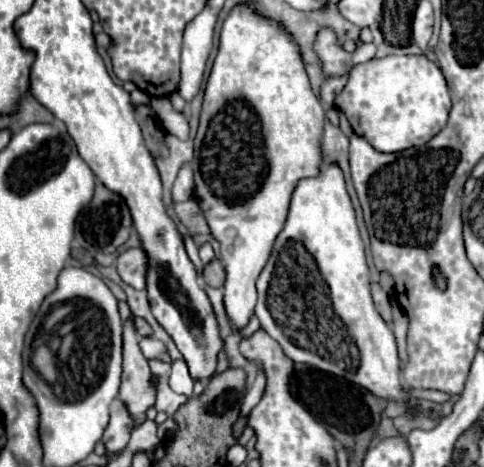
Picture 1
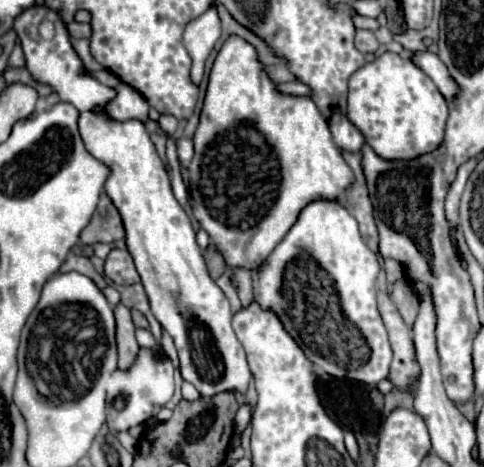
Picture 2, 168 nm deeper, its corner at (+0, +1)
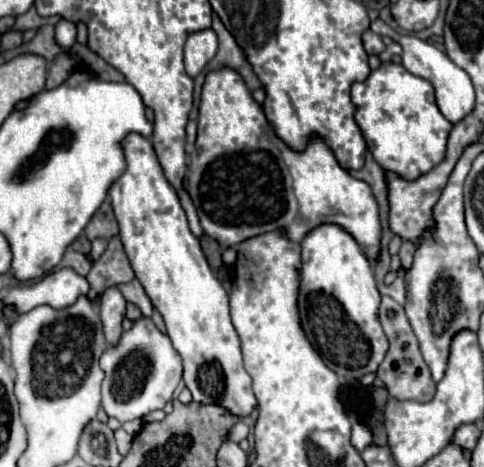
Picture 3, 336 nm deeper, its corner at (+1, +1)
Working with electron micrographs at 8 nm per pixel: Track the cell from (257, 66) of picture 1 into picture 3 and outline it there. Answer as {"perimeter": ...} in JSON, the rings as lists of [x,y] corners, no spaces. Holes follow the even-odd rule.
{"perimeter":[[[211,70],[203,84],[201,106],[199,106],[199,130],[195,148],[189,156],[189,180],[187,192],[197,208],[201,226],[207,236],[215,238],[223,250],[233,248],[247,238],[265,234],[265,232],[283,232],[291,242],[303,240],[303,236],[319,224],[339,224],[343,226],[363,248],[367,256],[377,256],[381,240],[379,208],[371,194],[371,188],[353,178],[343,170],[337,158],[331,154],[331,148],[319,136],[311,136],[305,150],[291,150],[267,122],[263,108],[251,98],[251,90],[243,86],[243,78],[235,70]]]}

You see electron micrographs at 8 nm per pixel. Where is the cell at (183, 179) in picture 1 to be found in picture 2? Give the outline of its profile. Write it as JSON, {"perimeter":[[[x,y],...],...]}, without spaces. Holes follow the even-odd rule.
{"perimeter":[[[180,138],[180,140],[176,142],[176,146],[178,146],[178,158],[180,158],[180,162],[182,162],[184,166],[188,166],[190,160],[192,160],[192,156],[194,156],[192,138]]]}

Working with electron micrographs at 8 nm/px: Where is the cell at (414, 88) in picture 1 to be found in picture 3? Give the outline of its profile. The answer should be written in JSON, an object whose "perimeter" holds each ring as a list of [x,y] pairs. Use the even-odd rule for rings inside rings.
{"perimeter":[[[383,62],[367,80],[351,86],[355,120],[363,132],[369,152],[381,168],[413,180],[427,174],[445,156],[447,136],[453,124],[439,112],[435,90],[425,78],[415,78],[401,64]]]}

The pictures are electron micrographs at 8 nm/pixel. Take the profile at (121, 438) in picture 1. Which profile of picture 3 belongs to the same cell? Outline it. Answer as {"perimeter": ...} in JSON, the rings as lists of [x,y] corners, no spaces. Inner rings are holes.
{"perimeter":[[[141,318],[133,322],[133,328],[127,330],[117,346],[109,346],[101,356],[101,368],[105,380],[101,384],[103,410],[107,416],[117,418],[121,424],[127,420],[143,418],[153,410],[161,410],[171,398],[181,382],[181,358],[171,346],[169,336],[161,334],[151,318]]]}

